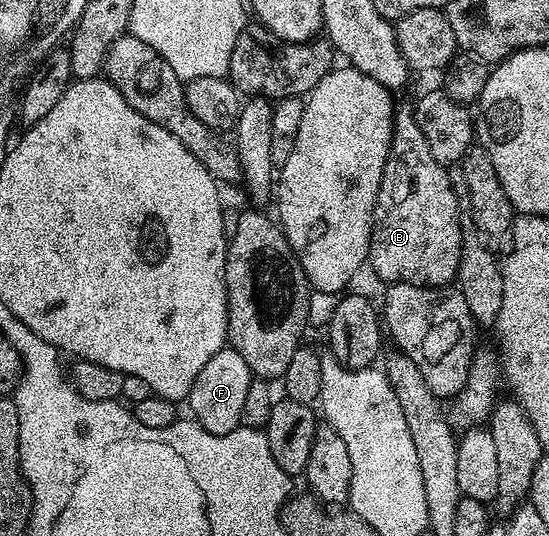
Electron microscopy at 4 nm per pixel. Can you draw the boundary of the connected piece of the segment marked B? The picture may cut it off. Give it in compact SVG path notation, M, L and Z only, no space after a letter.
M411 104L404 105L395 110L392 119L392 142L390 143L390 151L386 159L386 167L382 171L382 183L378 187L378 199L376 206L372 212L372 238L370 239L370 247L368 248L367 264L372 265L372 269L378 276L384 280L384 283L410 283L411 285L426 285L429 287L448 287L456 281L456 268L460 266L460 256L462 255L462 243L464 236L460 230L460 220L458 219L458 199L454 199L454 187L448 178L448 170L442 163L438 163L438 159L434 159L434 155L430 152L430 143L426 143L426 135L422 135L422 127L418 127L418 119L416 118L413 106Z

